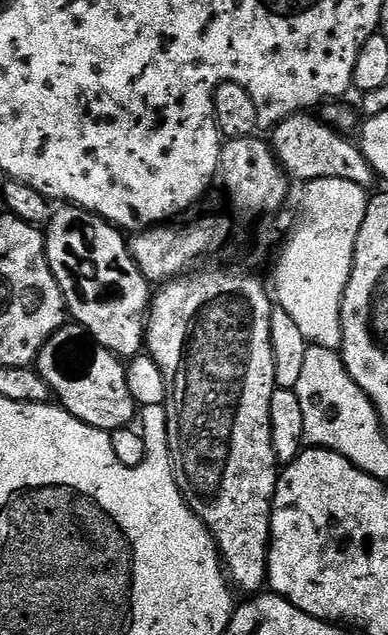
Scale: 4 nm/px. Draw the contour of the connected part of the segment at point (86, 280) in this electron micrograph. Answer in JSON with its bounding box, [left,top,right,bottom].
[43,206,149,358]

